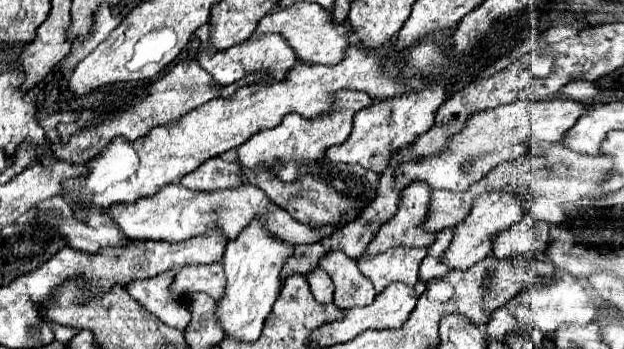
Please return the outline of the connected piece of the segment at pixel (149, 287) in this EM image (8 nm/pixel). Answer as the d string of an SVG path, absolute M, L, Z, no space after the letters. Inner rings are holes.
M168 270L160 276L146 278L146 280L134 280L126 286L128 294L138 300L150 314L166 322L168 326L174 326L178 330L184 330L190 322L190 312L186 310L184 302L174 302L168 294L168 286L174 280L174 270Z

